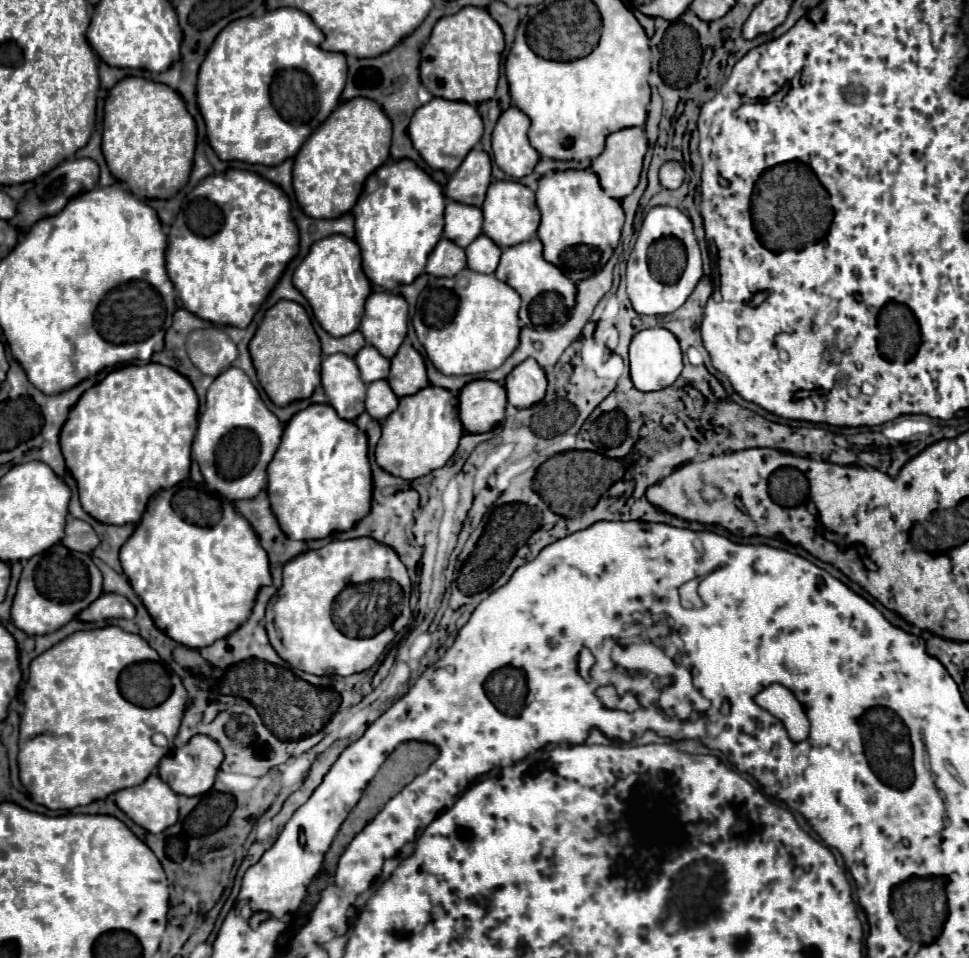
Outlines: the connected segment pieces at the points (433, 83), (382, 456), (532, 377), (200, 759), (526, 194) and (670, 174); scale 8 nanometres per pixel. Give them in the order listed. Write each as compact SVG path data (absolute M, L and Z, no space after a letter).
M464 7L456 15L438 19L422 51L420 81L434 95L478 105L494 97L500 77L504 33L500 25L480 7Z
M428 385L416 395L402 397L398 409L386 417L382 423L382 437L376 445L376 463L390 475L412 481L444 467L454 455L462 435L464 427L458 417L458 397L448 389Z
M526 359L512 369L512 373L506 377L504 387L508 393L508 403L524 409L544 399L546 375L534 359Z
M194 735L186 745L172 749L158 765L158 775L160 779L164 779L164 783L168 783L172 787L174 793L178 795L202 795L206 791L212 789L216 773L220 769L220 763L224 759L224 753L220 749L220 745L208 737L208 735Z
M494 181L488 187L482 211L484 211L482 233L488 235L498 247L512 247L532 239L540 225L540 213L534 201L534 191L518 181Z
M666 161L660 167L660 183L666 189L678 189L684 181L684 169L678 161Z

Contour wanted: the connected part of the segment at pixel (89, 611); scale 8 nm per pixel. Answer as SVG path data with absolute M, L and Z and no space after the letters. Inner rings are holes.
M102 593L96 603L90 603L84 611L80 611L78 619L82 621L100 621L100 619L114 619L114 617L124 617L132 619L136 615L134 605L118 593Z

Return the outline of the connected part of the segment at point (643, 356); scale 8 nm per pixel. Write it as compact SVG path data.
M662 327L644 329L636 333L636 337L630 343L630 375L640 391L660 391L664 387L670 387L678 375L682 373L682 353L678 339Z

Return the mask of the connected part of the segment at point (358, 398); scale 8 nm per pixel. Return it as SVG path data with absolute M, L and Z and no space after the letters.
M344 353L322 359L322 387L328 403L342 419L354 421L364 413L366 385L360 379L356 361Z

